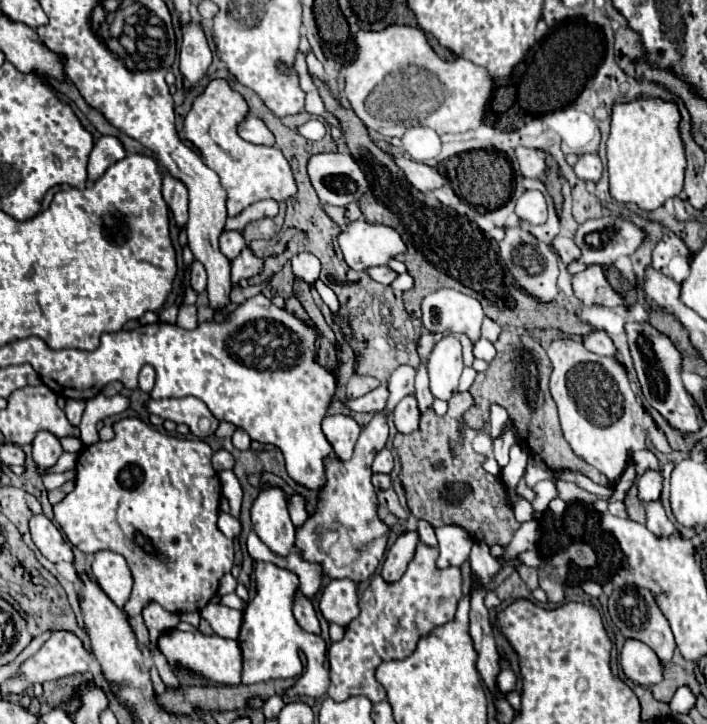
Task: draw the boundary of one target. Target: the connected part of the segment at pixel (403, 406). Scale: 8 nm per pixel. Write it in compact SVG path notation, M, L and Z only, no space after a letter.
M406 395L392 411L394 425L400 433L412 433L420 425L420 409L414 395Z

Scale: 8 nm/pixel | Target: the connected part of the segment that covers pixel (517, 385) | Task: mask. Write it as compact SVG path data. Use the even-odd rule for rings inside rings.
M502 329L494 347L498 351L494 361L490 363L490 367L484 373L476 375L476 379L470 387L470 393L476 401L476 405L466 411L462 423L472 427L472 429L480 429L488 421L490 403L500 403L508 411L510 419L514 421L514 427L518 429L520 441L524 445L528 445L534 453L538 453L552 471L562 471L562 469L580 471L586 477L590 477L594 483L600 483L606 487L608 479L602 473L598 473L594 467L586 465L586 461L576 457L574 451L570 449L570 445L562 437L562 429L558 425L556 405L554 405L554 399L550 397L550 391L548 391L550 359L546 355L544 347L540 345L540 341L536 341L534 337L524 335L524 333L520 335L520 331Z

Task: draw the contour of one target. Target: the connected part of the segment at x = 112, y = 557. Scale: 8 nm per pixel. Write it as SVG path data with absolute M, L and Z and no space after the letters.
M98 551L92 563L92 575L96 577L102 591L122 607L132 591L132 573L126 559L114 551Z

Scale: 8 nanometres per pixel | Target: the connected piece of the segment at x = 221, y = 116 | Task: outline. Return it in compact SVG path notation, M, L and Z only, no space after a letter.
M212 79L194 99L184 121L186 139L200 149L204 163L218 173L228 193L228 215L238 215L242 209L262 199L274 199L276 203L288 201L298 191L290 163L278 147L252 145L238 135L238 125L248 117L248 111L246 99L230 89L226 79Z

